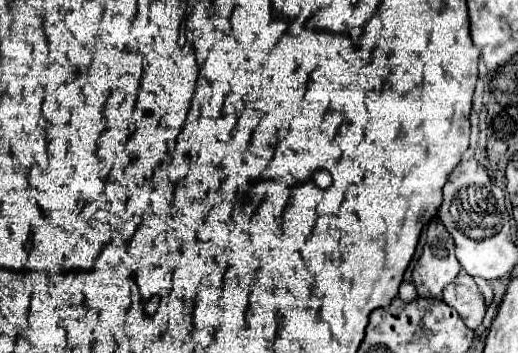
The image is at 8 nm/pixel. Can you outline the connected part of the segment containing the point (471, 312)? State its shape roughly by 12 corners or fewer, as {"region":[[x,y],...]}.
{"region":[[460,272],[444,288],[444,302],[464,324],[476,330],[486,305],[490,284]]}

